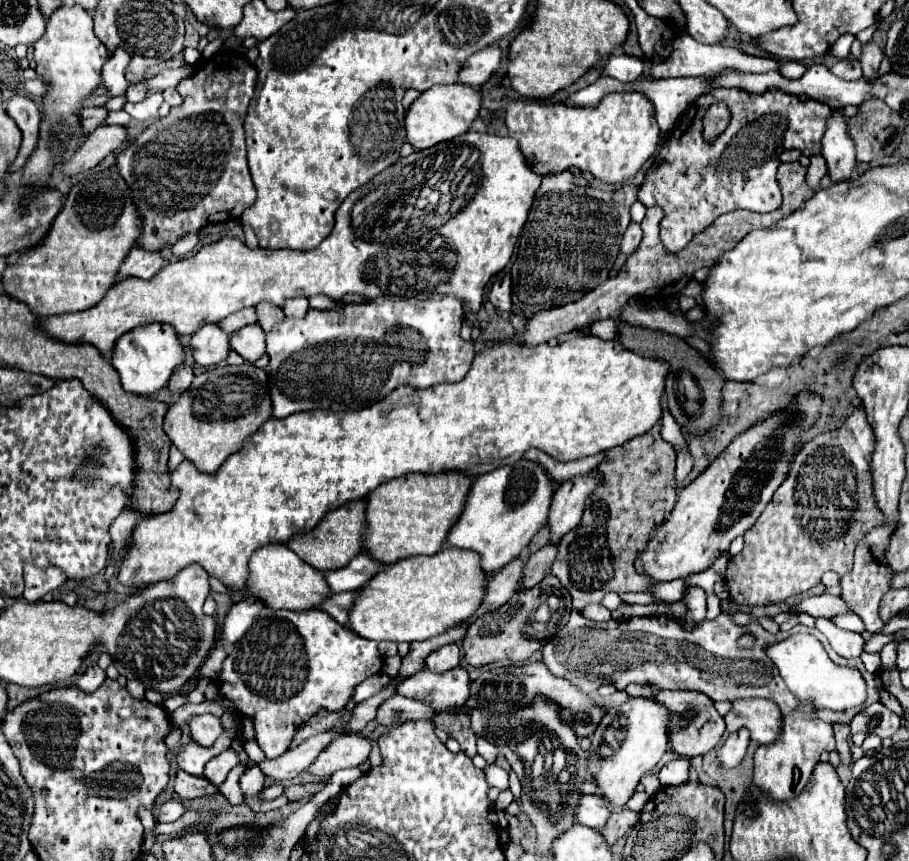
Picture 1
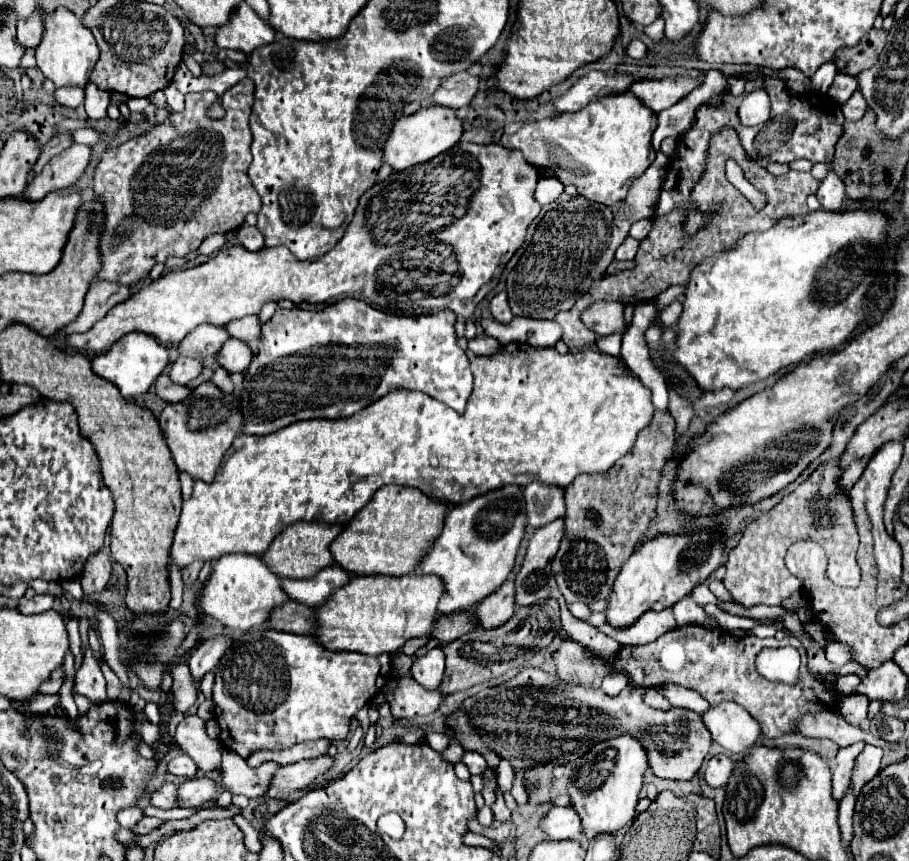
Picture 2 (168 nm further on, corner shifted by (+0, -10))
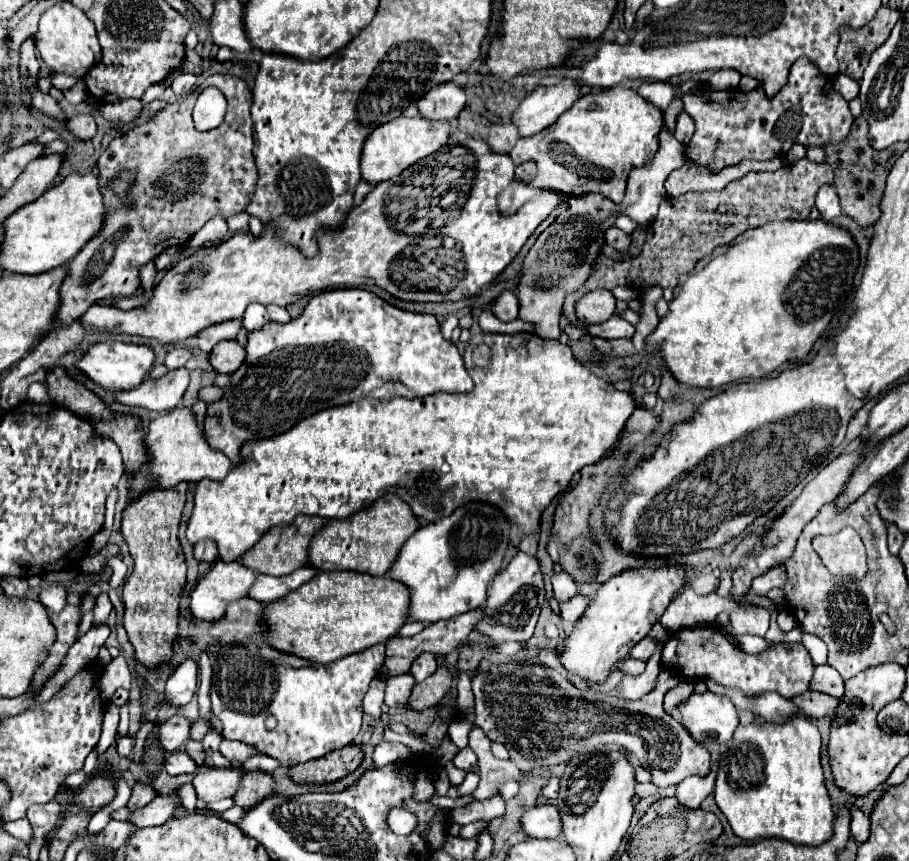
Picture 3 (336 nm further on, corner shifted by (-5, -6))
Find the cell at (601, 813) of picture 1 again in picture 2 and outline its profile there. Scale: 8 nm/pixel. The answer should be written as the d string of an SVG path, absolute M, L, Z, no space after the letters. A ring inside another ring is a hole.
M553 806L547 814L541 816L539 828L547 834L549 840L583 840L581 820L571 806Z

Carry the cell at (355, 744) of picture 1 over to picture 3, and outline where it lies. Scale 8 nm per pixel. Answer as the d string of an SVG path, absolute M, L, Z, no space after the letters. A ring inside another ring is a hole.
M248 772L244 776L242 788L238 790L238 796L234 800L242 808L252 808L274 792L276 792L276 780L274 780L272 774L268 774L268 772Z

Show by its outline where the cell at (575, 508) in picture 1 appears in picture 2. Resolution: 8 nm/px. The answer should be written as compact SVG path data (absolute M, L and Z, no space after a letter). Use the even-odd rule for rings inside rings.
M557 518L557 520L553 520L551 524L535 530L533 538L529 540L529 548L527 548L525 558L523 558L521 570L519 570L519 574L515 576L517 608L521 608L521 606L531 606L531 604L537 604L539 600L547 600L547 598L557 598L557 600L561 600L561 592L557 590L553 572L551 572L551 558L557 554L561 538L563 538L563 518Z

